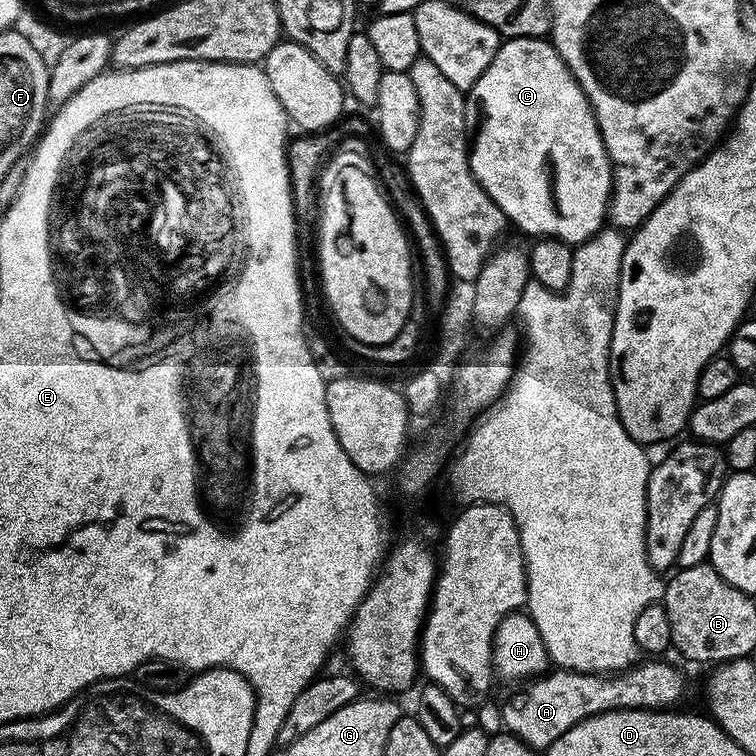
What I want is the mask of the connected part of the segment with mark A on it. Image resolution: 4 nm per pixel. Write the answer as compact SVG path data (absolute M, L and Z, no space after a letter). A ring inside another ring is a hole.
M648 658L619 674L589 674L572 672L569 668L556 668L529 679L523 687L525 688L521 692L516 692L509 698L508 705L503 705L503 727L531 748L543 750L558 742L558 738L562 738L562 734L566 734L566 730L578 722L603 712L612 712L615 708L668 710L679 705L676 703L684 696L684 676L674 665L667 664L664 658Z

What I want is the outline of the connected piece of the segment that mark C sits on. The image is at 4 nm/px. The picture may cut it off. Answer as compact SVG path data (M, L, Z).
M535 36L505 39L501 43L500 49L494 54L490 66L486 66L482 78L478 78L476 85L470 89L470 96L471 99L472 96L476 99L476 108L480 111L480 125L476 128L476 136L474 132L471 137L468 161L472 167L474 178L482 186L482 190L486 190L486 194L490 194L490 198L496 203L498 210L502 210L505 221L511 227L513 224L514 227L521 228L526 235L532 236L531 238L551 238L573 246L586 242L595 232L599 232L601 228L605 227L608 200L612 197L612 169L614 165L608 158L608 151L602 142L600 127L592 112L590 102L586 98L582 86L578 86L574 74L570 74L566 62L562 62L556 47L547 39Z

